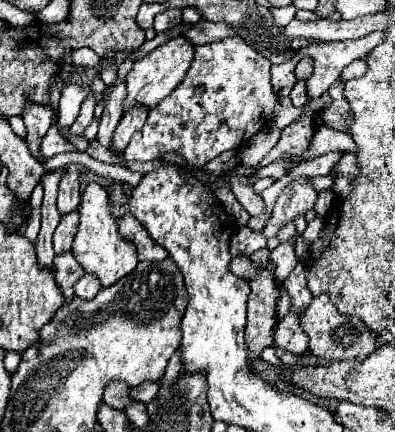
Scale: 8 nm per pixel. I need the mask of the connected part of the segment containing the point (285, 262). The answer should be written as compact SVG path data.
M287 241L287 243L279 243L270 253L270 261L276 265L275 277L279 281L285 281L289 277L289 273L295 269L297 265L297 257L295 257L295 241Z

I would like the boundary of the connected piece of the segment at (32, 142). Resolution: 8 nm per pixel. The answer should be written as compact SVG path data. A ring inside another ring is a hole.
M29 103L27 109L25 109L25 115L23 115L23 121L25 121L25 127L27 127L27 145L29 145L31 153L35 153L37 161L45 163L45 157L39 153L39 147L41 147L43 135L47 133L47 129L53 123L51 107L49 105L41 107L41 105Z

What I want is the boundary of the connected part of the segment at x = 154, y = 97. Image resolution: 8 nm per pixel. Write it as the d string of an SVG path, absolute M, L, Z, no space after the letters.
M181 35L167 41L163 47L151 51L147 57L135 61L133 69L127 73L127 97L123 103L123 113L131 111L131 107L141 105L145 109L153 109L161 99L165 99L185 77L189 63L193 61L193 45L189 41L185 41Z

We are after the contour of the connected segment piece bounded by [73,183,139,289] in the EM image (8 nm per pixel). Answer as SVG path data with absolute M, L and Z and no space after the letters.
M97 183L87 185L83 193L83 203L79 205L79 213L81 213L81 223L73 239L73 255L83 267L83 271L93 273L99 279L101 287L105 289L107 285L113 285L115 281L129 275L137 267L139 263L137 249L133 243L121 239L121 235L117 233L117 221L111 215L107 191L101 185Z

